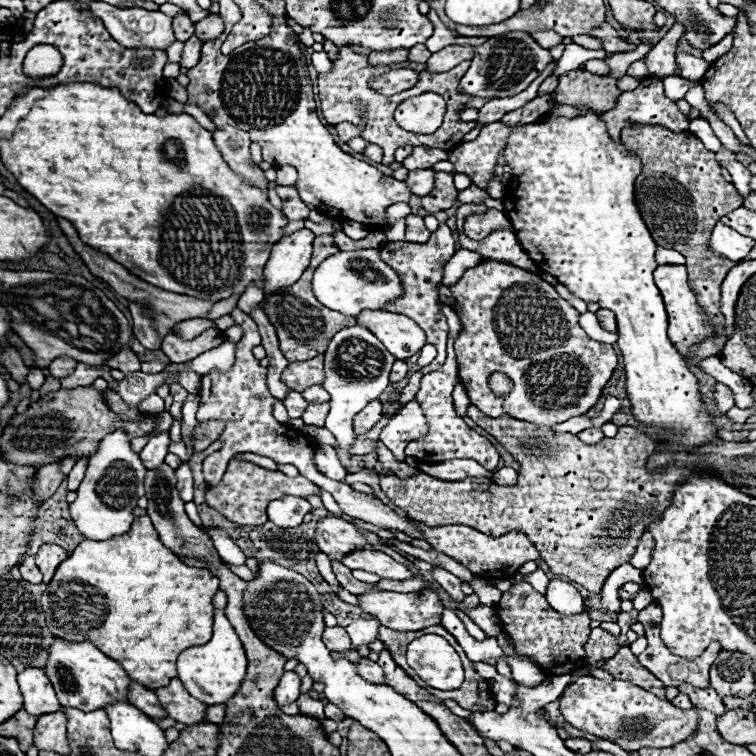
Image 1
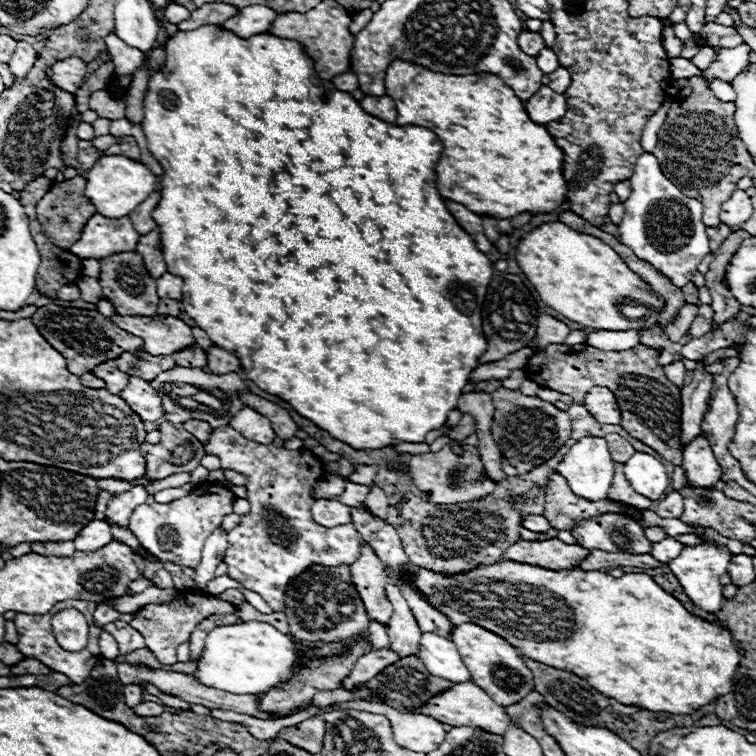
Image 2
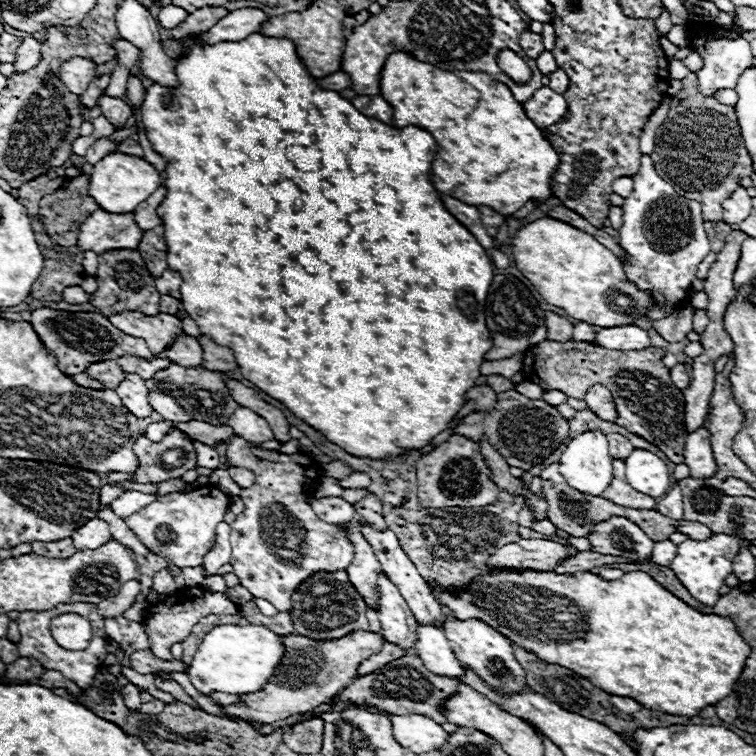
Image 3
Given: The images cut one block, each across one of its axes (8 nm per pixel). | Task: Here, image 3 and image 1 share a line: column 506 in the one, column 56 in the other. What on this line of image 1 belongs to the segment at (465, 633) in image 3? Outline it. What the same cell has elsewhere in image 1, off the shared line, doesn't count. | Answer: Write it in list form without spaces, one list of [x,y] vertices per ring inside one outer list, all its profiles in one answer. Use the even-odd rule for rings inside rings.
[[[54,638],[54,644],[50,646],[46,674],[62,706],[78,710],[98,710],[112,702],[128,702],[130,690],[128,674],[122,670],[118,662],[102,654],[90,642],[64,642],[60,638]]]

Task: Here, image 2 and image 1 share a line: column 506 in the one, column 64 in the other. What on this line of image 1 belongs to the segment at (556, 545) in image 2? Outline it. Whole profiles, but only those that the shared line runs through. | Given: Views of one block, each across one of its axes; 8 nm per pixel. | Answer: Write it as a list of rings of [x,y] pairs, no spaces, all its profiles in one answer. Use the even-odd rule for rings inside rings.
[[[44,544],[38,550],[36,564],[38,564],[40,572],[44,574],[44,584],[48,584],[52,580],[52,574],[56,572],[56,566],[60,566],[60,562],[64,558],[68,558],[68,552],[58,544]]]

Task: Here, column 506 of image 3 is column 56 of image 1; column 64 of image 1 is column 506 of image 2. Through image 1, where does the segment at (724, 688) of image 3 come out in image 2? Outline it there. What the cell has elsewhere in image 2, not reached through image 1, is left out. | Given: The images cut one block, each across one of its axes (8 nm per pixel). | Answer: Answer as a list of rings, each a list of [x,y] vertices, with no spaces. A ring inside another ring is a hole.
[[[500,560],[490,566],[480,564],[474,570],[448,576],[416,566],[410,582],[436,610],[448,616],[454,626],[466,622],[478,624],[508,640],[522,656],[558,670],[568,670],[604,696],[652,712],[692,714],[696,706],[704,706],[704,702],[728,694],[736,666],[740,664],[740,652],[736,644],[732,644],[728,630],[692,616],[648,574],[624,574],[622,578],[614,578],[600,570],[546,570]]]

